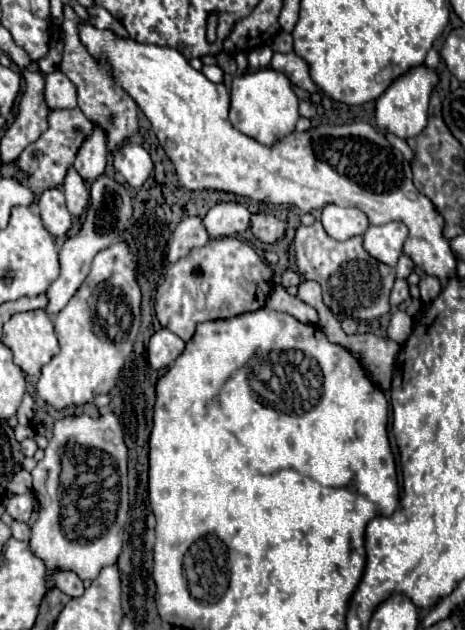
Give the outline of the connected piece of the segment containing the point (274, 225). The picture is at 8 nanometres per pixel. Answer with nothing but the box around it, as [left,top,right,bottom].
[250,214,286,244]

